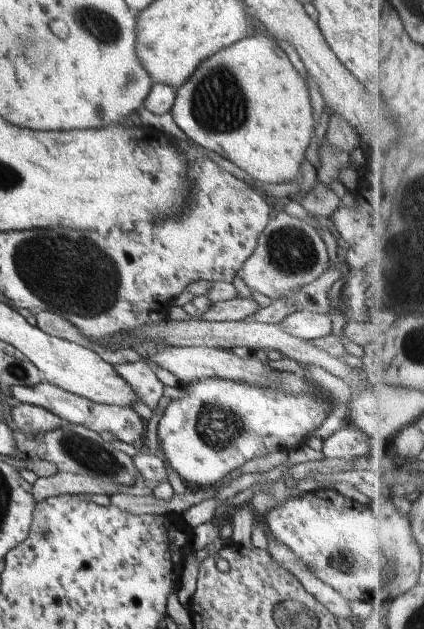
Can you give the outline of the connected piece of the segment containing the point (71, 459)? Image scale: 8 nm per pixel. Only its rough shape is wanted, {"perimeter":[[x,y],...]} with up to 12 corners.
{"perimeter":[[11,412],[20,459],[56,464],[102,484],[132,486],[132,458],[85,426],[67,423],[34,438]]}

